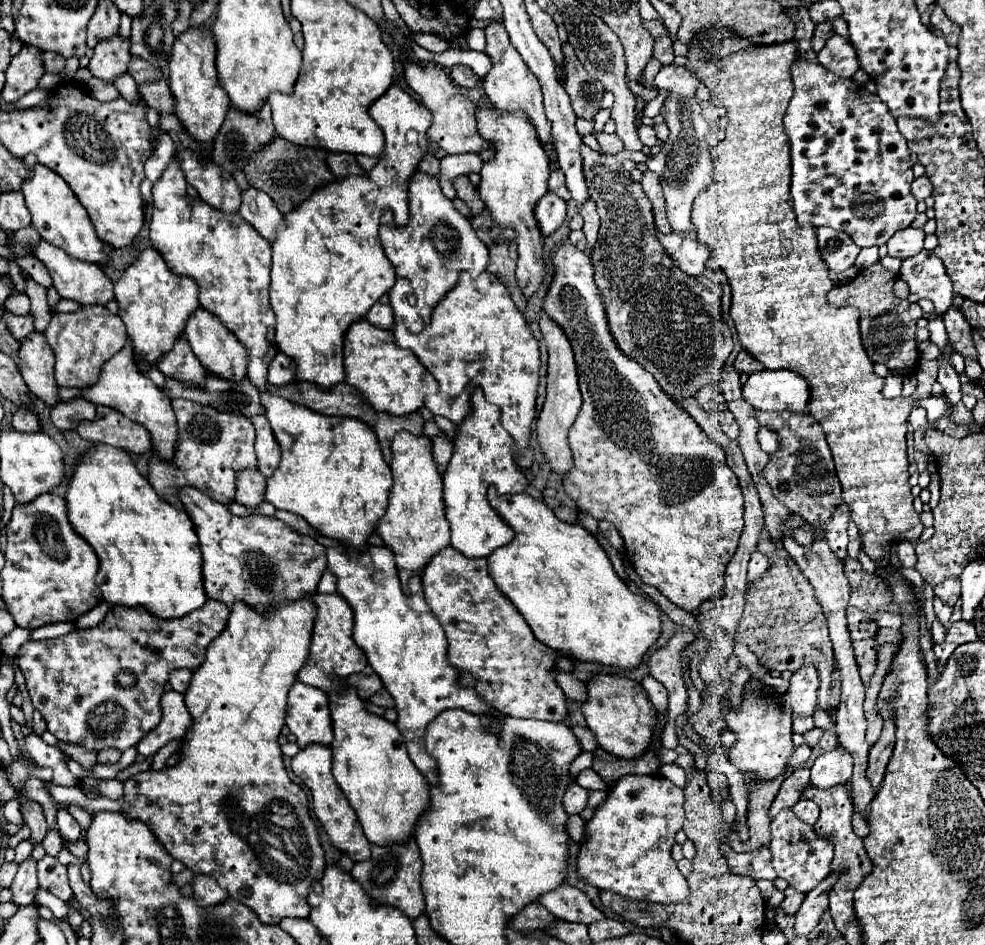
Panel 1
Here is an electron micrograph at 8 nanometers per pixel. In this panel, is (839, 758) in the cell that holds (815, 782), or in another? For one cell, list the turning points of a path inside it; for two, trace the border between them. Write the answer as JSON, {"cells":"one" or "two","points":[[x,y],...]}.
{"cells":"one","points":[[831,773]]}

